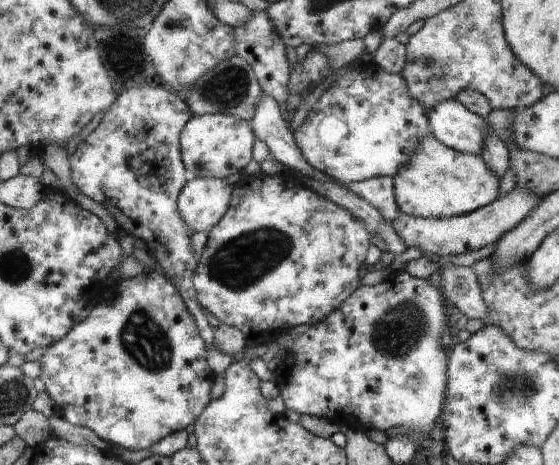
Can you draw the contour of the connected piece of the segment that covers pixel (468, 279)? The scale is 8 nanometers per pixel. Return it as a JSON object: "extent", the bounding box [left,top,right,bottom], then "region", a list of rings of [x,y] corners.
{"extent":[439,266,488,320],"region":[[[439,266],[441,284],[444,287],[444,296],[463,314],[463,318],[486,320],[488,306],[482,300],[480,286],[476,273],[472,267]]]}

